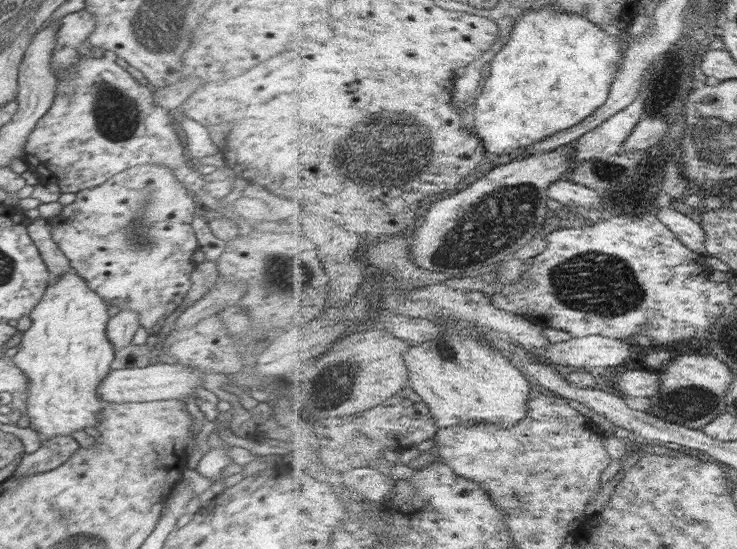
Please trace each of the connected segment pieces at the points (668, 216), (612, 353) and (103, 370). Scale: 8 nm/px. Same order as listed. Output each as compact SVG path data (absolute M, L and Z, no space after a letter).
M664 208L659 211L659 217L672 229L688 248L696 252L703 253L705 256L709 250L706 248L708 235L702 222L696 222L694 218L678 212L672 208Z
M604 335L572 337L570 341L543 348L539 356L546 362L596 371L626 364L632 356L632 346L622 339Z
M74 268L69 272L56 276L42 295L40 302L29 314L32 325L24 331L22 341L13 356L15 366L28 379L29 385L23 394L26 411L23 413L30 420L30 428L38 433L42 442L58 436L71 436L86 428L98 428L99 416L102 414L103 403L97 388L111 371L115 359L113 344L106 338L107 322L110 320L109 306L104 299L91 288Z

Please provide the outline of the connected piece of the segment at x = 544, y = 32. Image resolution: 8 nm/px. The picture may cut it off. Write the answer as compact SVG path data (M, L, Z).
M554 2L545 3L542 8L527 12L526 17L516 20L512 38L490 63L491 75L484 80L476 100L475 130L484 140L487 150L500 156L521 156L534 144L575 127L594 115L608 103L624 58L618 42L617 37L604 31L596 22Z

